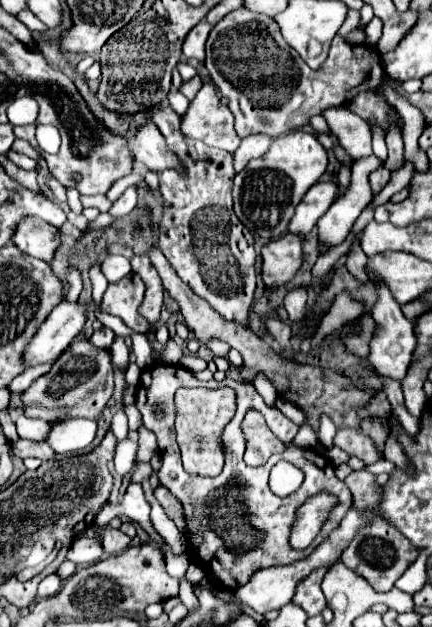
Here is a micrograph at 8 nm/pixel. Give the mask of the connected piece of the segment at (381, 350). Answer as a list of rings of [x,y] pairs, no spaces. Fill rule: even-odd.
[[[372,276],[372,284],[378,292],[378,300],[374,302],[372,308],[372,316],[378,322],[380,330],[374,334],[372,342],[370,342],[370,362],[374,364],[376,372],[382,376],[390,376],[396,380],[402,380],[408,372],[410,360],[412,360],[412,352],[414,352],[414,344],[416,344],[416,336],[414,336],[414,326],[412,322],[402,314],[400,304],[394,300],[390,288],[386,288],[386,284],[382,284],[380,278]]]

